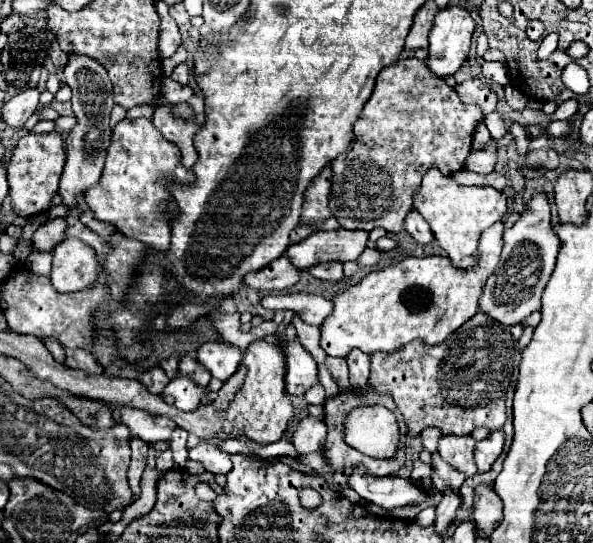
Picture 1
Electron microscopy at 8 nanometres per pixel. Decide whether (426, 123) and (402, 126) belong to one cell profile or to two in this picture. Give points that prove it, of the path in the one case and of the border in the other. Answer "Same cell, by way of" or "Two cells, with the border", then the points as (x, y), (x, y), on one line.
Same cell, by way of (414, 125)

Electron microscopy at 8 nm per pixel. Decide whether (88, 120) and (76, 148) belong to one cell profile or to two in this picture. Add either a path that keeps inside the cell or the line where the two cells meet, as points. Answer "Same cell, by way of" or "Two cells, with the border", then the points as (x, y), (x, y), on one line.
Same cell, by way of (76, 142)

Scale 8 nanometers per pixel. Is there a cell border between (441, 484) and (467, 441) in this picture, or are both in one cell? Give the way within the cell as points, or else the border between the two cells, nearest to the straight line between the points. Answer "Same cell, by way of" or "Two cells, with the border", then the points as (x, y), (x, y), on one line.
Two cells, with the border (438, 453), (441, 456), (441, 459), (444, 459), (451, 467), (454, 467), (457, 471), (460, 471), (463, 475), (466, 475), (466, 477)

